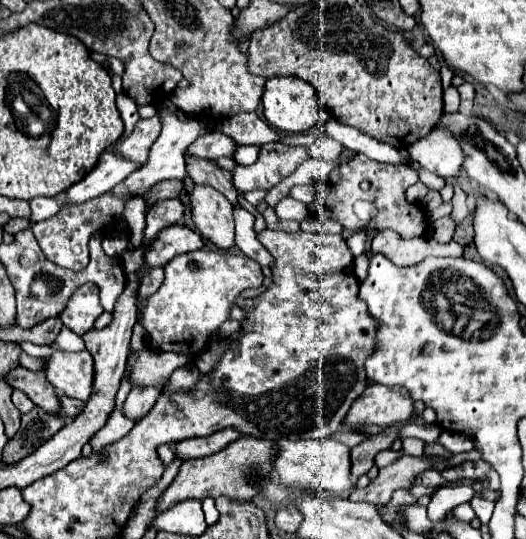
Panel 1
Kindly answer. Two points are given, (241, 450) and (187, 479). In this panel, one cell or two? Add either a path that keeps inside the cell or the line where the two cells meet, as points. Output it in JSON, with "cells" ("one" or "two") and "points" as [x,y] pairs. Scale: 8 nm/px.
{"cells":"one","points":[[217,467]]}

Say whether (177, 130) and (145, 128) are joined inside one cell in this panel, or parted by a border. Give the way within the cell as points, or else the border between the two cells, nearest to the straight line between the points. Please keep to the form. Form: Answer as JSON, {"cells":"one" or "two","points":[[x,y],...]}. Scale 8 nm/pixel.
{"cells":"two","points":[[139,168],[142,168],[148,162],[150,149],[152,148],[152,145],[156,142],[157,136],[160,136],[162,130],[162,109]]}

